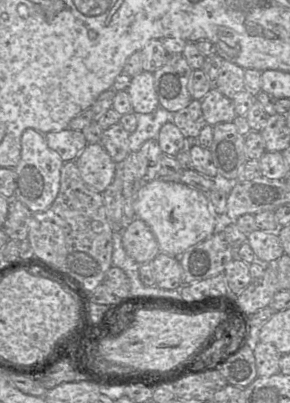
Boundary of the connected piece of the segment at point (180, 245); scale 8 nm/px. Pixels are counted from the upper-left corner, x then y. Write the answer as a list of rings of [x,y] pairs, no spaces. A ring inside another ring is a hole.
[[[156,178],[144,182],[133,202],[135,216],[143,220],[154,234],[160,251],[180,257],[190,246],[216,232],[216,215],[208,195],[181,182]]]

